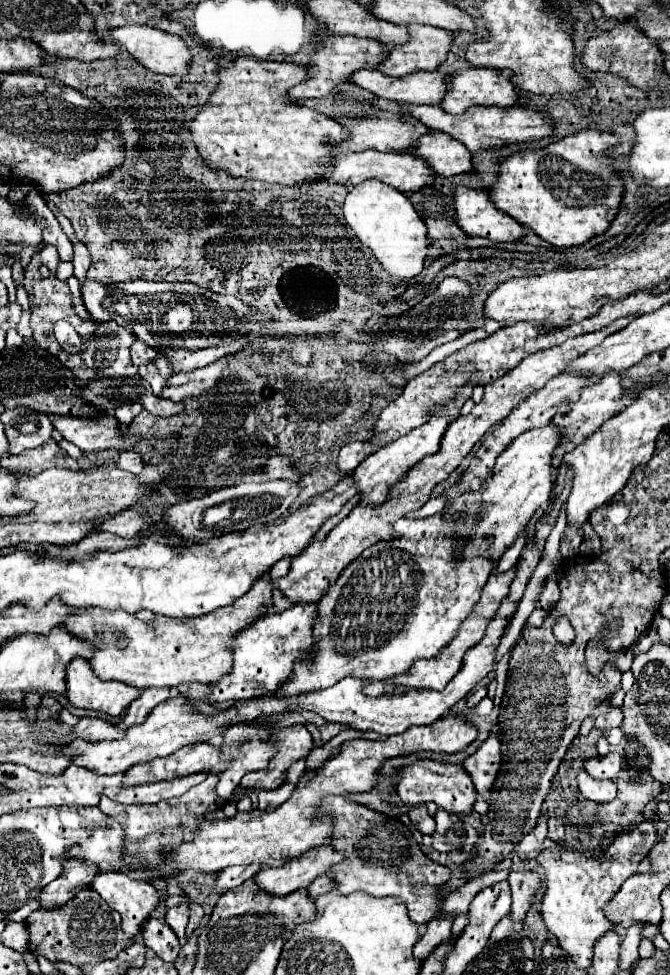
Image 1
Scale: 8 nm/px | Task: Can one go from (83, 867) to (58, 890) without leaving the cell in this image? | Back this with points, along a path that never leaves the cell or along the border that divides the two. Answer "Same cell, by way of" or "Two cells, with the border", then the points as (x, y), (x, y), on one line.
Same cell, by way of (67, 885)

